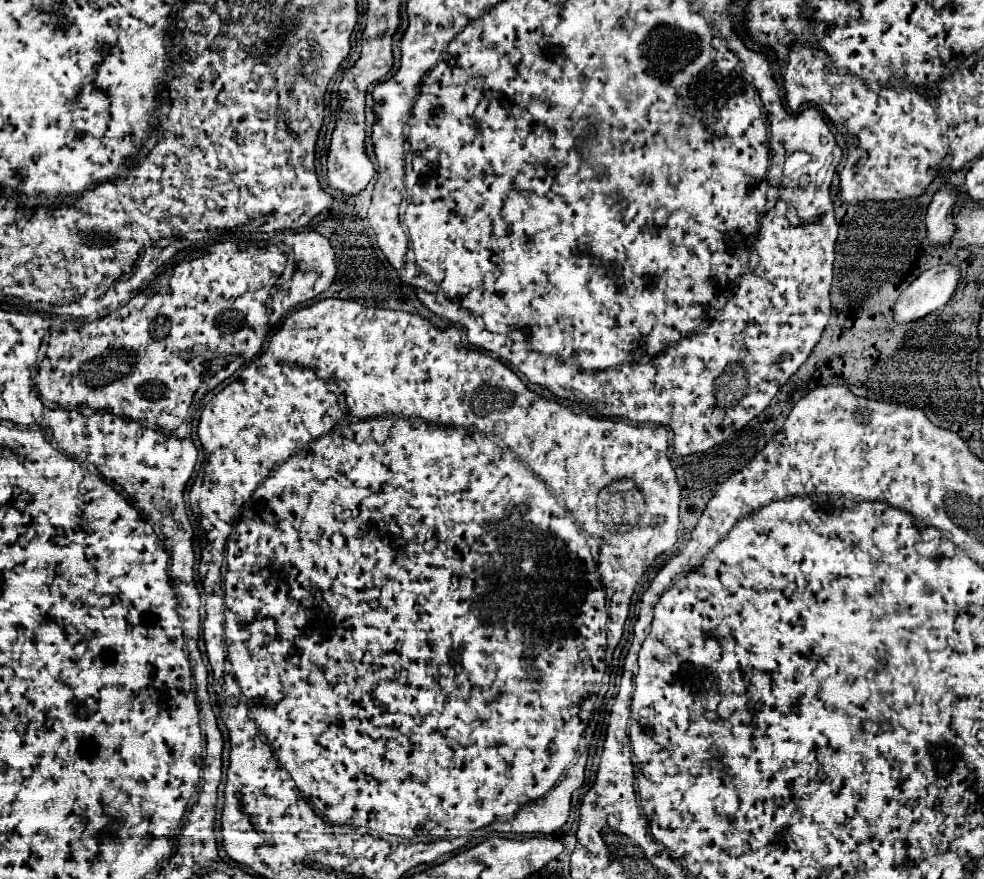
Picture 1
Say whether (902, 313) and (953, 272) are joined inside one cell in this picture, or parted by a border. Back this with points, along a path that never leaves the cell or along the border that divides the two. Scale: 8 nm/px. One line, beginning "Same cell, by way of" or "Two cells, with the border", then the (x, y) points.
Same cell, by way of (929, 296)

